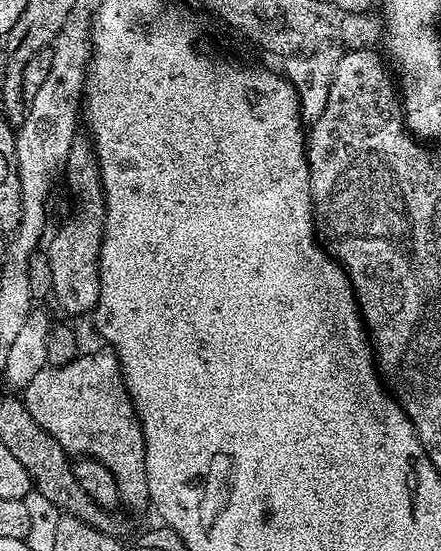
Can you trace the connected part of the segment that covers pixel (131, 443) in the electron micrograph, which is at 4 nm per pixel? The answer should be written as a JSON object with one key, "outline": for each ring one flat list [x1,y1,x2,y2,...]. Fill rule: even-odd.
{"outline":[[84,351,73,363,63,368,48,367,40,372,33,381,35,401,31,411,36,414,56,412,59,417,51,416,45,420,45,424,48,429,61,434,61,443,68,457,101,462,113,473,113,478,117,478,120,501,131,508,146,509,149,504,149,478,145,474,145,442,139,425,139,415,135,413,135,407,127,393,123,372,119,368,119,360,114,352,103,351]]}

